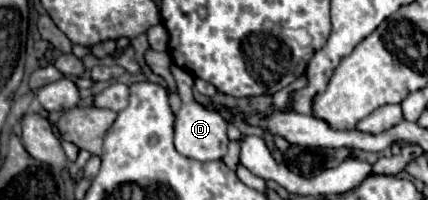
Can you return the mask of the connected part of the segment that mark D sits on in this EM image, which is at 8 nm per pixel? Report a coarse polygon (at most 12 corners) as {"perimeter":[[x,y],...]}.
{"perimeter":[[171,64],[182,107],[176,151],[196,161],[226,155],[226,121],[202,107],[194,77]]}

